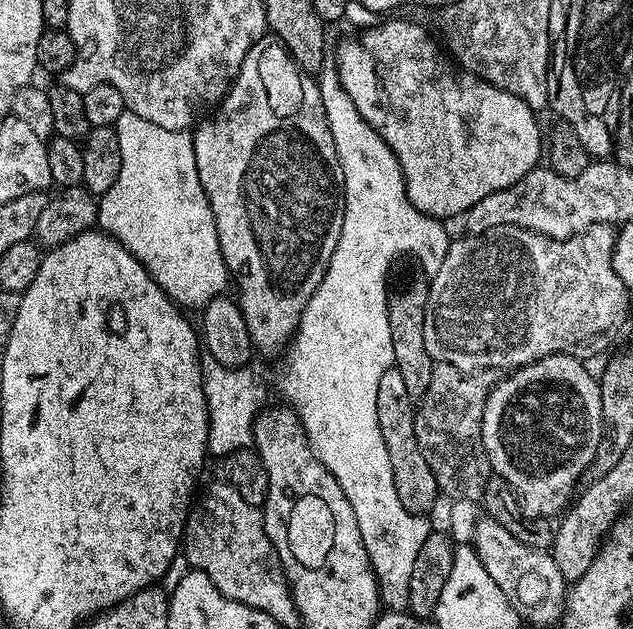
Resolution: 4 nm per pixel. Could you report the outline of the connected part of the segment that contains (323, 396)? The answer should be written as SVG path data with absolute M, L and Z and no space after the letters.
M331 59L324 61L323 70L317 75L317 80L321 91L321 103L325 107L325 115L329 123L329 131L333 135L333 147L337 147L339 166L343 172L343 230L341 231L341 239L333 251L333 259L329 259L327 273L321 279L317 291L313 291L313 295L301 315L299 326L295 328L295 335L291 338L291 343L285 350L287 366L283 369L283 378L280 379L279 385L283 388L284 399L287 400L284 402L294 409L295 414L299 416L299 422L303 425L303 432L307 435L311 450L319 456L319 462L329 470L333 479L337 479L341 491L345 491L345 499L349 499L349 507L353 507L353 511L357 515L357 527L361 531L365 551L369 555L375 578L379 580L379 600L382 608L392 613L401 613L407 609L409 603L409 579L413 579L413 563L417 560L417 551L421 551L421 543L425 543L425 539L433 531L433 525L427 522L426 516L410 513L405 511L405 507L401 507L401 499L397 499L397 487L393 483L393 463L389 463L389 451L385 451L385 439L381 439L381 427L377 427L377 386L381 384L381 375L385 375L385 371L389 371L395 363L393 359L393 335L389 335L389 311L387 310L389 276L387 277L387 272L390 271L391 264L398 257L403 257L408 253L409 256L416 257L419 260L420 267L418 266L418 268L420 270L427 269L423 271L434 275L437 267L441 267L441 259L445 259L447 254L449 236L447 237L447 229L443 226L446 224L440 218L425 215L421 211L417 211L417 207L413 207L413 203L405 191L407 180L403 178L401 163L397 163L397 155L385 143L385 139L381 139L381 135L377 135L377 131L373 131L373 127L369 127L369 123L361 117L361 111L357 111L357 107L353 105L353 99L349 99L349 95L343 90L343 84L339 82L338 64Z

